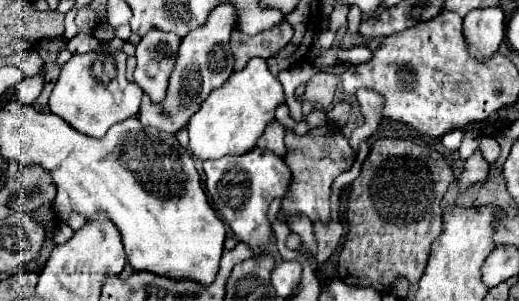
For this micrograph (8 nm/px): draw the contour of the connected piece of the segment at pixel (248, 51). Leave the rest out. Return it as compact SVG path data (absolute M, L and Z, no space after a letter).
M283 19L279 25L275 25L267 31L261 31L253 37L235 29L233 35L231 35L231 51L233 51L233 57L235 57L233 69L241 71L251 57L267 59L275 51L283 49L291 41L291 37L293 37L293 27L287 19Z

